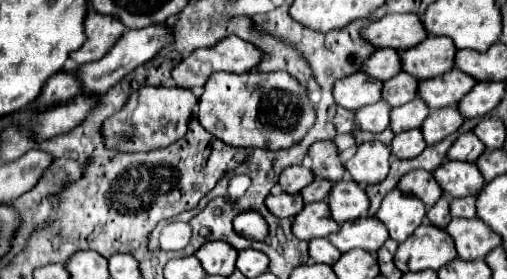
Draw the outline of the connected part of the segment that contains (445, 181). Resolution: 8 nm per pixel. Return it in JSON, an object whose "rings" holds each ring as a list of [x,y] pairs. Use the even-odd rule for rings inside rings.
{"rings":[[[444,161],[434,171],[434,179],[440,185],[440,189],[444,193],[450,193],[452,197],[478,195],[484,187],[484,179],[480,177],[476,165],[462,161]]]}

